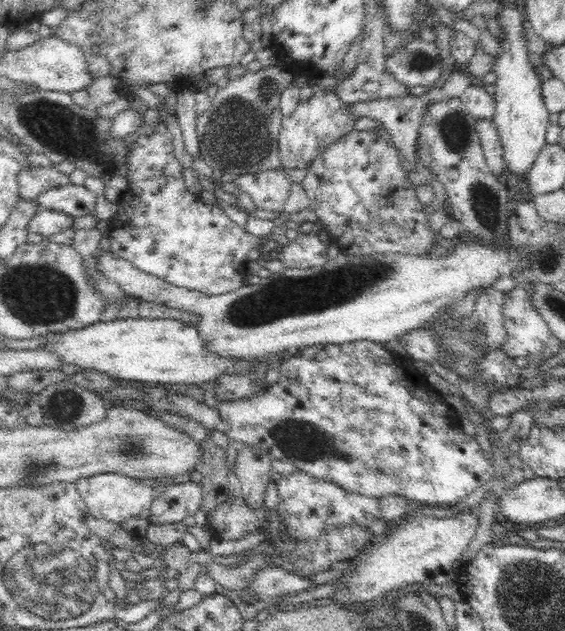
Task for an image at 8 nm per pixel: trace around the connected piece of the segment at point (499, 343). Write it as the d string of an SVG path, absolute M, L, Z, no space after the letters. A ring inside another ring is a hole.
M486 288L474 303L473 318L485 326L488 350L501 348L508 337L504 327L503 299L504 292Z

